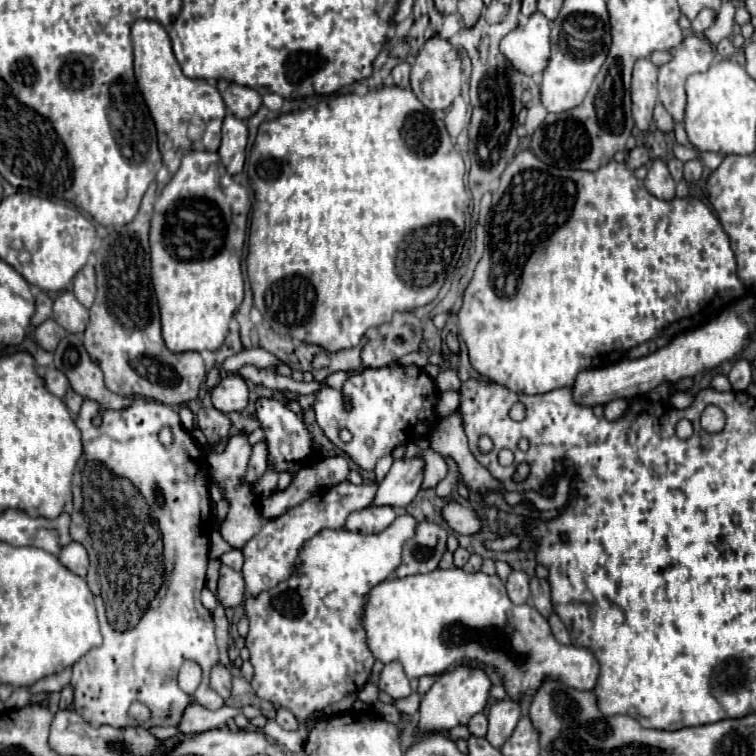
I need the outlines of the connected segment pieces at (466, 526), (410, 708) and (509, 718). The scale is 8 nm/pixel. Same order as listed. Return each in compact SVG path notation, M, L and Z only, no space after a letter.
M451 500L451 502L447 502L443 506L441 516L447 522L447 526L451 530L455 530L457 534L475 534L481 528L481 522L479 522L477 512L473 512L471 508L461 506L455 500Z
M413 692L411 696L407 698L399 698L393 702L393 706L401 712L401 714L415 714L419 710L419 702L421 702L421 696L417 692Z
M509 698L505 700L497 700L495 704L491 704L487 720L489 720L489 732L487 732L487 740L495 746L501 748L503 742L511 736L511 732L515 730L517 722L521 718L521 704L513 702Z

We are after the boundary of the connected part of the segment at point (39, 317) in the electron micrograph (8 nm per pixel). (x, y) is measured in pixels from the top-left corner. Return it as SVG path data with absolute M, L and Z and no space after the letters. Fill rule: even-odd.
M39 292L35 300L37 300L37 310L35 310L35 316L33 316L31 322L35 326L39 326L39 324L43 324L43 320L51 318L51 304L53 304L53 300L45 292Z

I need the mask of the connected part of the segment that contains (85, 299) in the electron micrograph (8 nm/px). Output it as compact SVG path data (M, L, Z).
M87 264L73 280L73 294L77 296L77 300L85 306L91 308L93 300L95 300L95 268L91 264Z

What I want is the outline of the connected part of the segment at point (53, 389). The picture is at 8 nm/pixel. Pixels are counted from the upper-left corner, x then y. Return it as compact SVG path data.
M57 368L47 370L45 376L43 376L43 382L45 382L47 390L49 390L51 394L59 396L59 398L63 398L63 396L65 396L65 390L69 388L69 380L67 380L67 376L65 376L63 372L59 372Z

